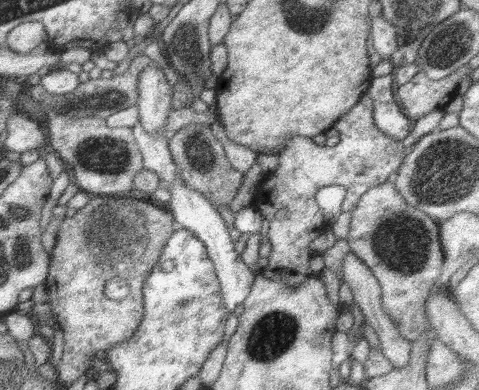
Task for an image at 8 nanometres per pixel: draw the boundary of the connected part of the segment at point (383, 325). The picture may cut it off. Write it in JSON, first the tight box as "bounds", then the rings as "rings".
{"bounds":[339,250,411,368],"rings":[[[349,250],[341,262],[341,270],[339,270],[339,278],[343,284],[347,284],[347,288],[353,292],[353,302],[359,306],[359,310],[363,312],[365,316],[365,324],[369,328],[375,330],[375,334],[379,336],[379,342],[381,342],[381,352],[383,356],[395,366],[395,368],[405,368],[409,358],[411,358],[411,342],[407,338],[401,336],[401,332],[397,330],[395,322],[391,320],[391,316],[385,312],[383,308],[383,300],[381,300],[381,286],[377,284],[377,280],[373,278],[373,274],[369,272],[369,268]]]}

